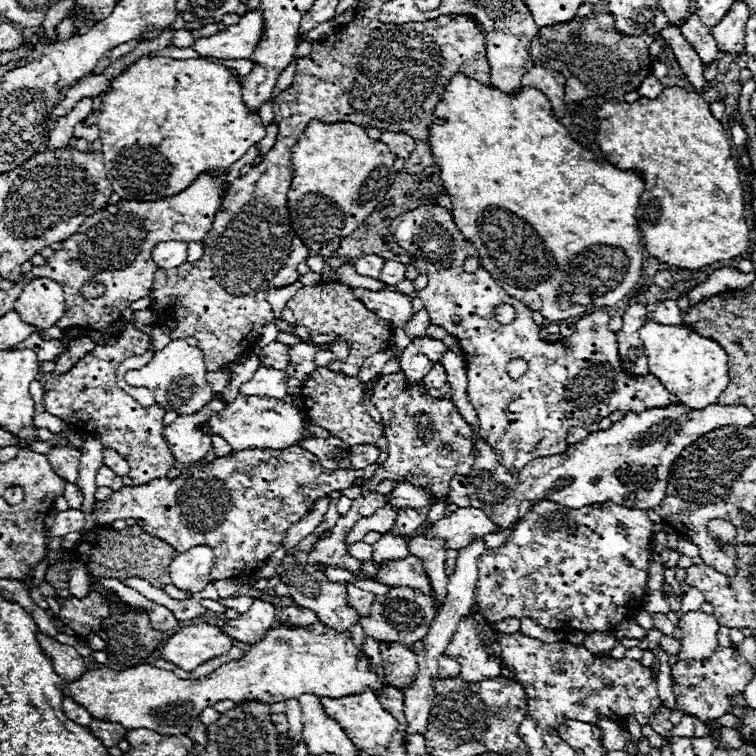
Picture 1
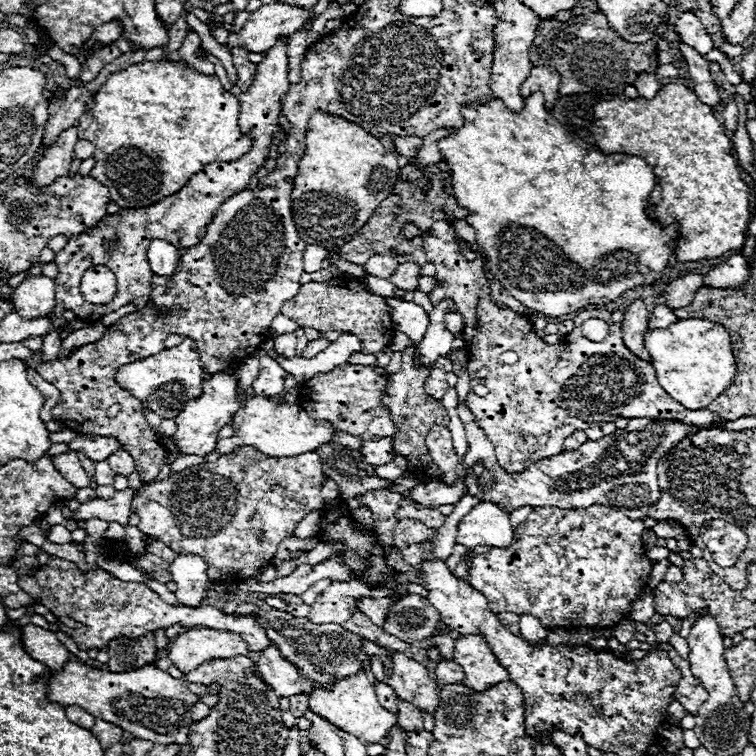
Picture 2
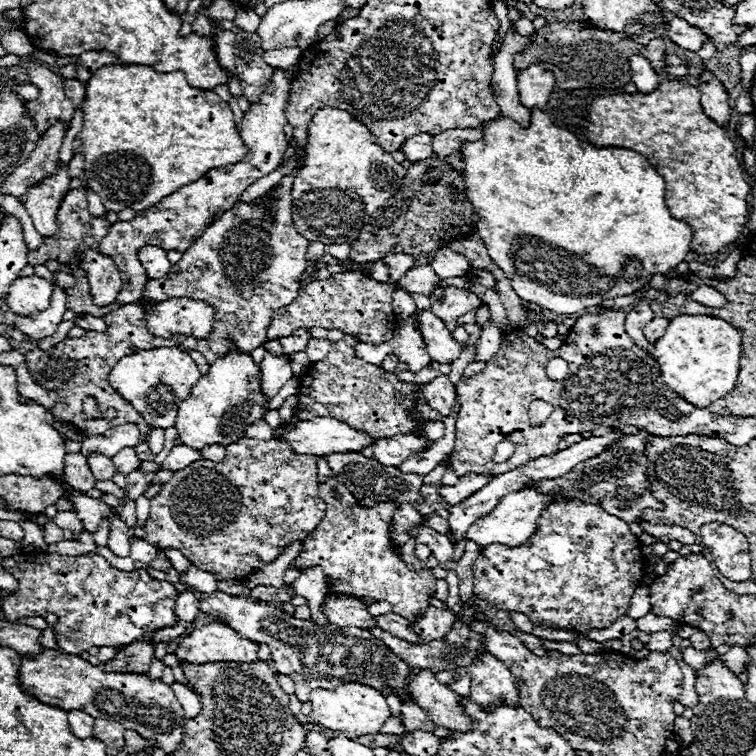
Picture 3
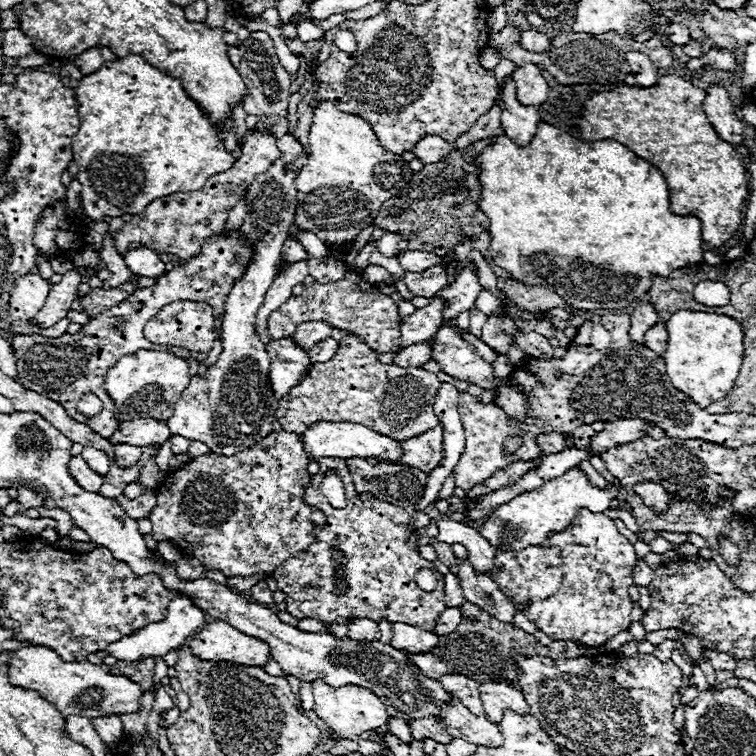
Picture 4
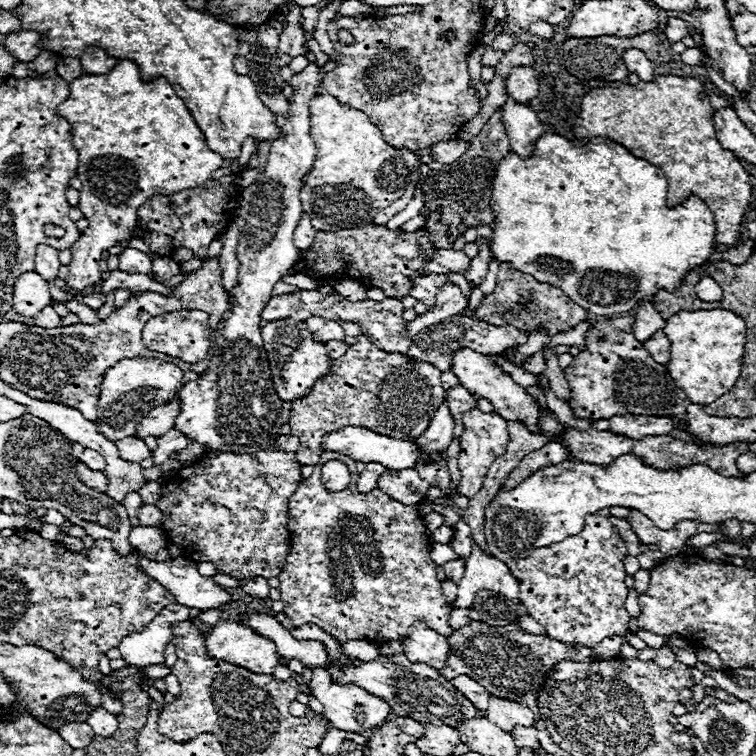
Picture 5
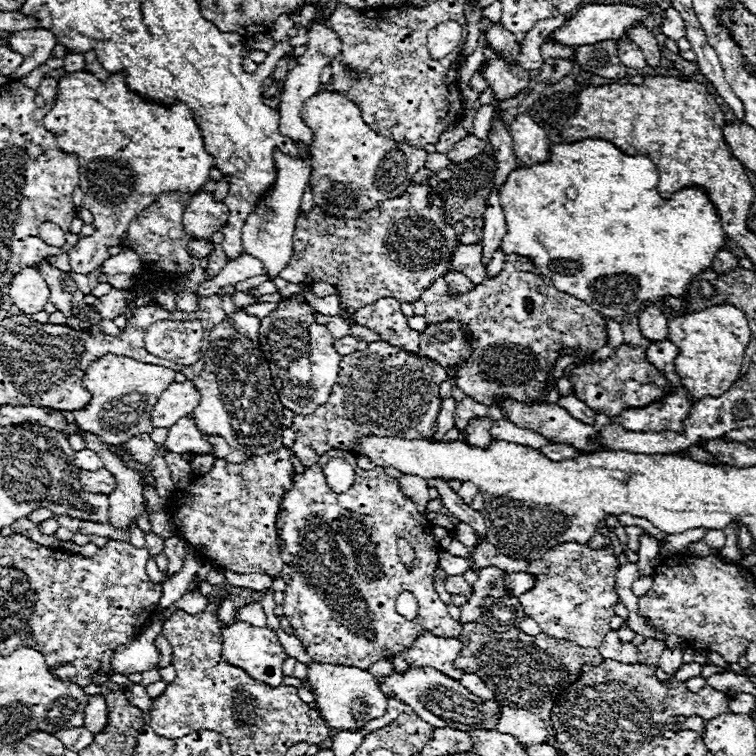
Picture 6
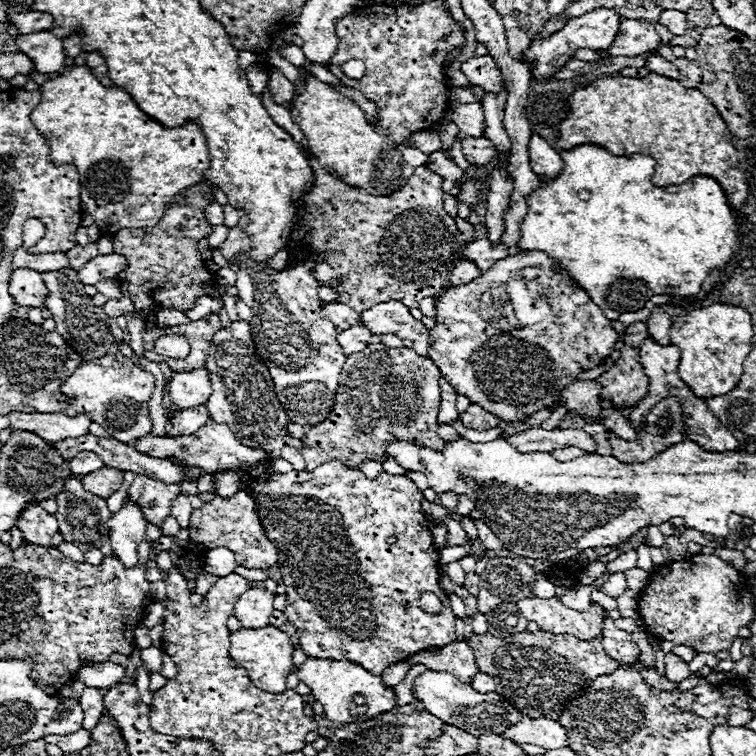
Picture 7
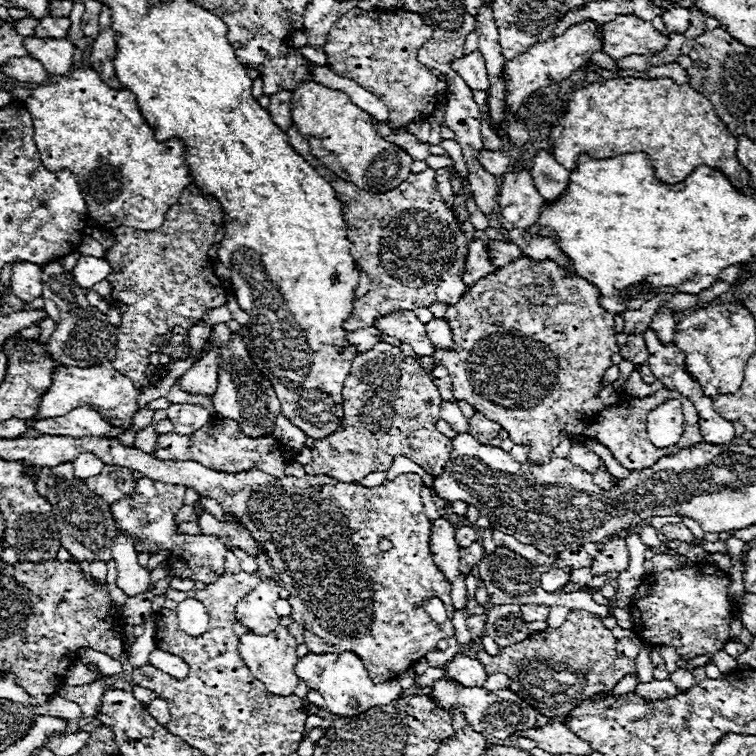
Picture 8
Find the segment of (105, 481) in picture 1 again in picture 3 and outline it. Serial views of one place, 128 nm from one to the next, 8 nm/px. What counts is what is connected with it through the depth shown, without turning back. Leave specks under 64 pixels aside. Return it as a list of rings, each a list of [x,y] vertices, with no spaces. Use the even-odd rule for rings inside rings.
[[[92,454],[86,460],[88,460],[88,466],[90,466],[96,480],[112,480],[112,476],[116,474],[112,460],[102,454]]]

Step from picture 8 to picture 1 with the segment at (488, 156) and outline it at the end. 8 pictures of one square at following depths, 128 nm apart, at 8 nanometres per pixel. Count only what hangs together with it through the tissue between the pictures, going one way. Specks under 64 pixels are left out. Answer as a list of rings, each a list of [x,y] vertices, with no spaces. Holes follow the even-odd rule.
[[[382,130],[382,136],[380,136],[380,142],[384,142],[386,146],[390,146],[390,150],[400,156],[400,158],[408,158],[412,154],[412,150],[416,148],[416,140],[408,134],[402,134],[402,132],[390,132],[390,130]]]

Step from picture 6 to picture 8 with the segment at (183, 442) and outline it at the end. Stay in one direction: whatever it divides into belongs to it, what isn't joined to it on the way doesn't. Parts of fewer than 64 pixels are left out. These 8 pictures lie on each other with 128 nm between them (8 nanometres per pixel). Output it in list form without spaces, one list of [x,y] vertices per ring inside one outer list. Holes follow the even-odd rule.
[[[170,404],[168,418],[174,424],[176,434],[192,434],[200,430],[212,416],[204,406],[198,404]]]

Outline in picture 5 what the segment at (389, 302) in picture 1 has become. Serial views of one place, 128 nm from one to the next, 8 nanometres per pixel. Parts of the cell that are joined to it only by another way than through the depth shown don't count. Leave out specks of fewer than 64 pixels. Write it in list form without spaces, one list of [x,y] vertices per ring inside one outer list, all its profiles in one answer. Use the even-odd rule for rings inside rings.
[[[460,348],[452,354],[452,372],[456,374],[458,382],[462,386],[466,386],[466,390],[470,390],[470,394],[474,394],[476,398],[486,398],[494,404],[496,414],[502,414],[506,420],[520,420],[522,424],[526,424],[532,432],[540,432],[536,426],[538,420],[538,406],[534,402],[534,398],[530,394],[526,394],[526,390],[518,384],[512,382],[512,378],[508,374],[504,374],[490,356],[486,354],[478,354],[476,350],[470,348]]]

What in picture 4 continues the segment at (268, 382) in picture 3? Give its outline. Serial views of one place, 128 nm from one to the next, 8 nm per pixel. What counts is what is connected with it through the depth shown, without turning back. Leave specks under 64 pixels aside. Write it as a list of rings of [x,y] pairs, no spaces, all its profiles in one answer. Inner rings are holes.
[[[282,338],[278,342],[270,340],[266,350],[270,358],[270,386],[280,400],[308,374],[312,362],[308,352],[296,346],[292,338]]]

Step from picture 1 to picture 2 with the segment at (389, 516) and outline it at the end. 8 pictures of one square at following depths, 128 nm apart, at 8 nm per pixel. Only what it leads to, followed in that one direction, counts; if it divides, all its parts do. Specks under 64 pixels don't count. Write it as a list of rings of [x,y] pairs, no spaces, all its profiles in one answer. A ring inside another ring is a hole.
[[[404,504],[404,508],[396,510],[396,518],[418,518],[420,522],[426,522],[426,526],[430,528],[440,528],[444,524],[444,514],[438,508],[416,508],[416,506],[408,506]],[[334,542],[334,544],[316,544],[306,556],[308,556],[308,562],[310,564],[318,564],[320,560],[324,560],[324,558],[328,558],[330,554],[334,554],[334,552],[338,552],[338,550],[342,550],[344,548],[344,542]]]

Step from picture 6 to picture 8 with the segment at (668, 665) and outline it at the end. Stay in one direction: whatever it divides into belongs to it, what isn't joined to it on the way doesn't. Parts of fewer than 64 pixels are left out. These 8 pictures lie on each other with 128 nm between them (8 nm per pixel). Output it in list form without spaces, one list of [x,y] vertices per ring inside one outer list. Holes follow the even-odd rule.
[[[676,668],[672,674],[670,674],[670,680],[674,682],[674,686],[678,688],[678,690],[682,690],[682,692],[686,692],[686,690],[690,690],[690,686],[694,686],[694,676],[690,674],[690,670],[686,670],[686,668]]]

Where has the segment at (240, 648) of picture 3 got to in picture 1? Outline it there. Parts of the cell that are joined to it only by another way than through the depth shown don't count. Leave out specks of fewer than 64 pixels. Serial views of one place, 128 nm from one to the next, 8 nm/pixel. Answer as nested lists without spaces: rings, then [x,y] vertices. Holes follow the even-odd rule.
[[[200,622],[178,628],[178,632],[164,642],[160,658],[190,672],[202,662],[226,654],[230,648],[232,638],[228,634],[208,622]]]

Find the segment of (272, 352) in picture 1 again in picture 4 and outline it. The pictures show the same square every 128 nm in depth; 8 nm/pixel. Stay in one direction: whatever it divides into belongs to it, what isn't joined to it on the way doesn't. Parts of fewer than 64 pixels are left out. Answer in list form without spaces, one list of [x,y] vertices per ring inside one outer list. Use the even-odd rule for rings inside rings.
[[[304,322],[294,332],[294,342],[298,346],[302,346],[304,350],[310,350],[316,342],[320,342],[320,340],[330,336],[328,330],[332,330],[332,328],[328,328],[324,322]]]

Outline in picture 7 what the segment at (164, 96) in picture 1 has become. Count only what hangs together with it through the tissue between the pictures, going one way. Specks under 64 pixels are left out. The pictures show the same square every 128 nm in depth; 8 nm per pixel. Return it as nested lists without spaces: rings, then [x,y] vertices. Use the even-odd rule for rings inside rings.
[[[74,66],[70,70],[66,70],[64,74],[48,80],[42,84],[42,102],[38,104],[38,110],[34,110],[34,124],[38,126],[38,130],[42,130],[42,134],[46,134],[46,140],[50,142],[50,148],[52,148],[52,158],[54,162],[74,162],[74,166],[78,166],[78,174],[80,174],[80,200],[82,200],[82,208],[84,212],[92,214],[94,220],[96,220],[96,226],[100,228],[100,232],[104,236],[114,236],[118,230],[122,228],[144,228],[144,226],[154,226],[158,224],[158,220],[164,216],[164,210],[166,210],[166,198],[172,198],[176,196],[180,190],[184,188],[190,188],[198,182],[204,180],[204,172],[210,168],[210,158],[208,158],[208,146],[206,146],[206,138],[200,130],[200,126],[196,122],[186,122],[182,126],[176,126],[176,128],[166,128],[162,126],[160,122],[152,120],[148,114],[144,114],[138,104],[132,100],[132,96],[118,88],[118,86],[102,86],[86,66]],[[90,242],[90,244],[86,244],[86,246],[80,246],[80,244],[76,244],[72,250],[68,250],[66,252],[66,256],[68,256],[68,262],[70,262],[70,268],[72,270],[80,270],[90,258],[94,258],[94,256],[98,256],[98,248],[96,248],[96,242]]]

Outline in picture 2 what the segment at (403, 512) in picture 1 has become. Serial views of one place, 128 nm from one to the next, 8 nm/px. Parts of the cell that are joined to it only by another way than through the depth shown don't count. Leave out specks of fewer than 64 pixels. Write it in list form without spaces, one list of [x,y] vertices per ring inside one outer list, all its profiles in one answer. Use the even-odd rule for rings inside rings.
[[[404,518],[400,520],[394,530],[392,530],[392,540],[394,546],[402,548],[402,546],[410,546],[410,544],[420,544],[426,542],[430,538],[432,530],[428,526],[424,526],[420,520],[412,520],[412,518]]]

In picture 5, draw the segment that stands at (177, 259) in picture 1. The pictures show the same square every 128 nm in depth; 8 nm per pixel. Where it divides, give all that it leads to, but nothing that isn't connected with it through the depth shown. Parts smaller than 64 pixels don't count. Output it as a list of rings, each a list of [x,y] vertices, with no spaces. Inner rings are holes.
[[[128,248],[124,250],[120,256],[118,256],[118,268],[124,270],[124,272],[130,272],[130,274],[152,274],[152,260],[136,250],[136,248]]]

